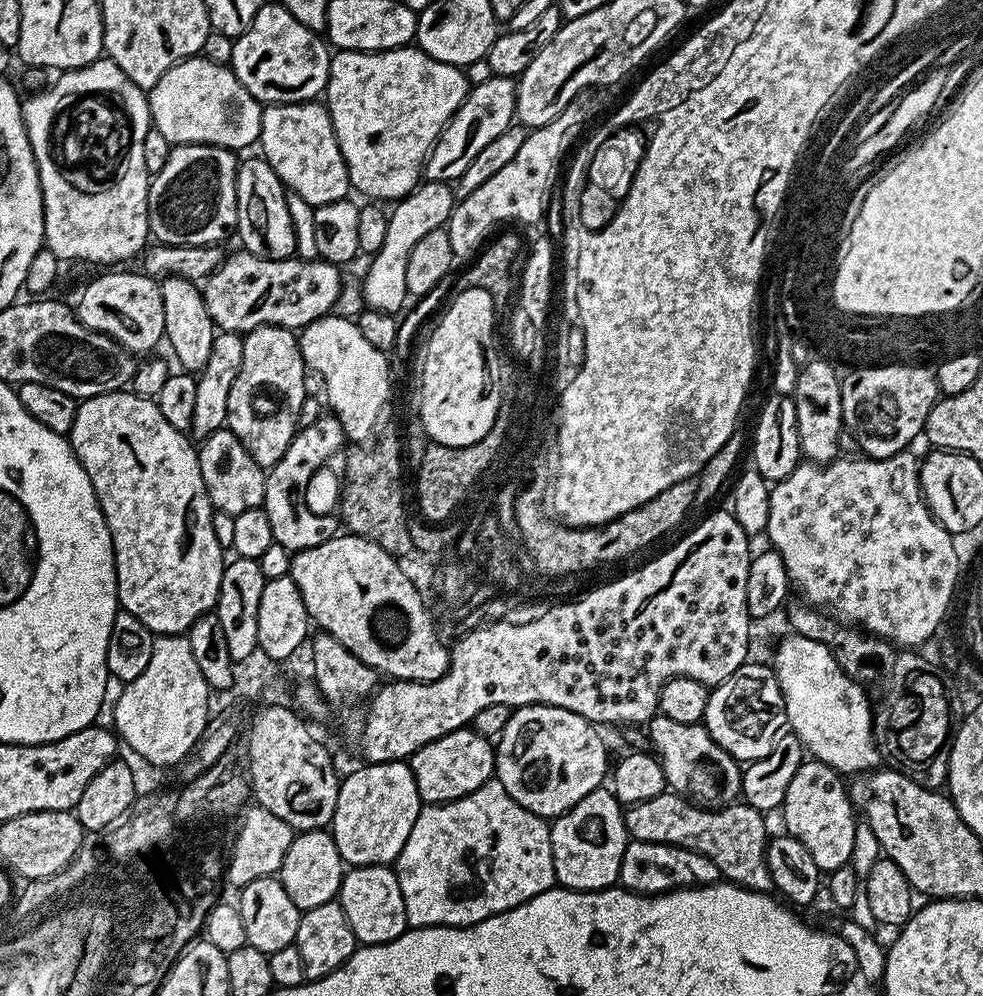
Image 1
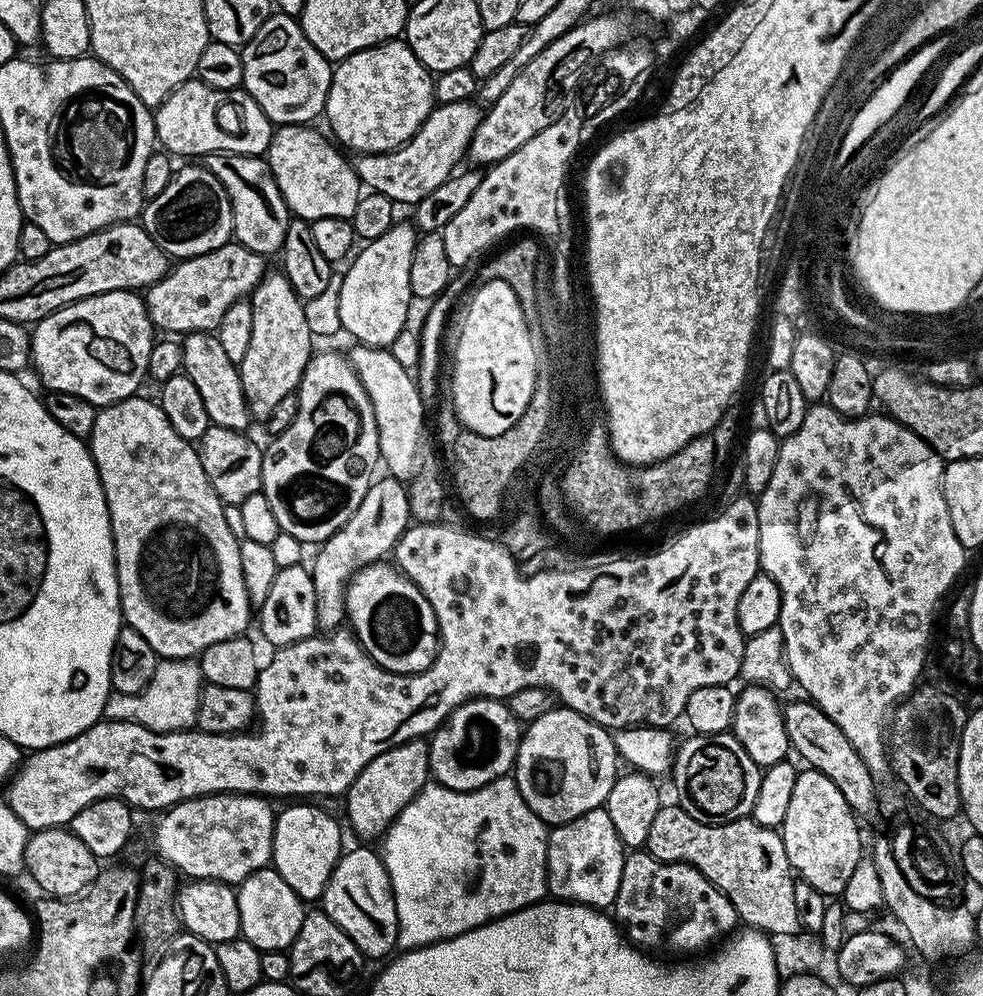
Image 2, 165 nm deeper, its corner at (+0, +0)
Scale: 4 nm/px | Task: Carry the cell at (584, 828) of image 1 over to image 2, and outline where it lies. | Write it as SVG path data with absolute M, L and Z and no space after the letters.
M607 807L595 808L578 818L574 818L570 822L555 825L548 833L548 891L555 899L561 902L585 904L587 908L599 908L601 910L611 909L615 905L618 886L622 882L622 866L624 865L625 855L626 849L624 843L618 838L618 830L614 830L614 822L610 822L610 814L608 813Z

